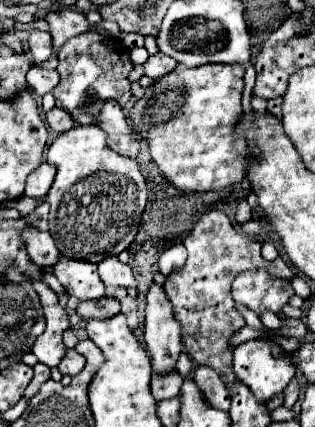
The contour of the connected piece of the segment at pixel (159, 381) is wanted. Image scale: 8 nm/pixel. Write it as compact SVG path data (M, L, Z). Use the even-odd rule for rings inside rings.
M173 370L169 374L163 374L163 376L153 376L153 380L151 380L151 394L153 394L153 398L157 402L175 398L179 394L181 382L183 382L183 378L179 376L177 370Z

